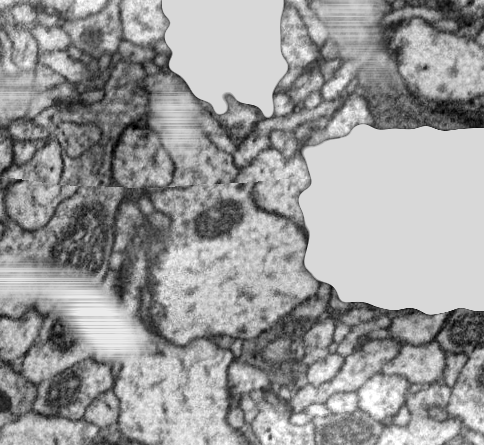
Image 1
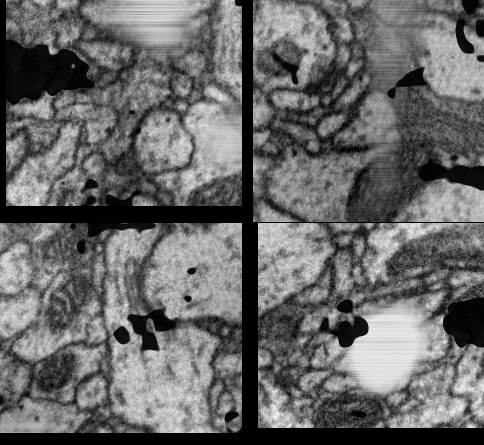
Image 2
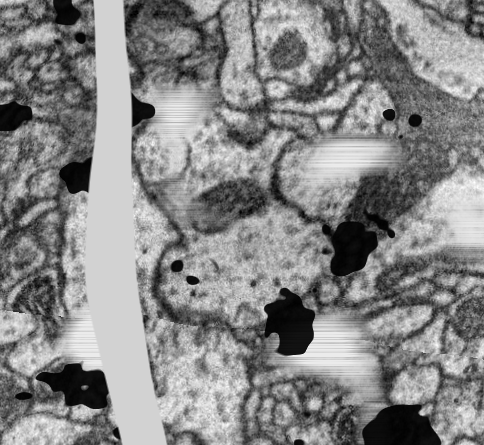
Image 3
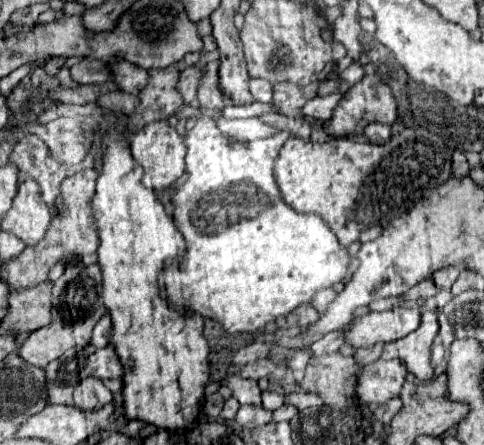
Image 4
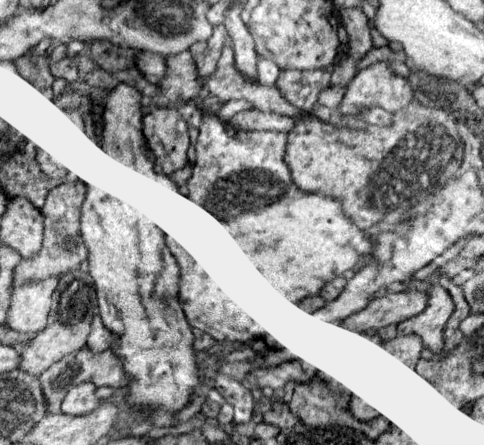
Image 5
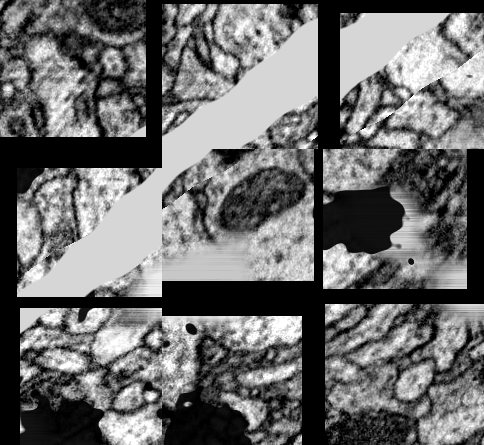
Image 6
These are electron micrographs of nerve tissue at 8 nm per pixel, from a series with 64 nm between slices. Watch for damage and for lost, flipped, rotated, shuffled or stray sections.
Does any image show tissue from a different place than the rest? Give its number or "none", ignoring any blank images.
none

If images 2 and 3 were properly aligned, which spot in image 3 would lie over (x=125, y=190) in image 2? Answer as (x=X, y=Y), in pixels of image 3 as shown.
(x=80, y=208)

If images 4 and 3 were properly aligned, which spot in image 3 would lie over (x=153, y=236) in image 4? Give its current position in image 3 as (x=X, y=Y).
(x=158, y=231)

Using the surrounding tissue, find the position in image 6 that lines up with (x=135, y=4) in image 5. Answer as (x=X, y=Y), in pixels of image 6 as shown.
(x=84, y=0)

